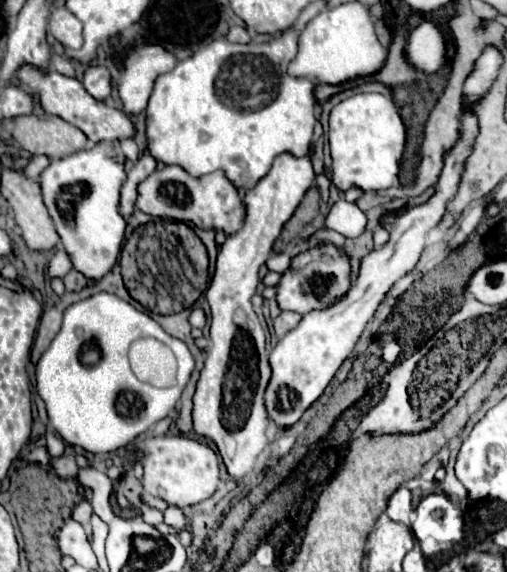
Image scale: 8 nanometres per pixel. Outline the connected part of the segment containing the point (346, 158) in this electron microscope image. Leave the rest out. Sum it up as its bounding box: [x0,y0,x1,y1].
[330,93,406,191]

